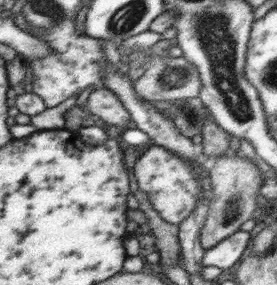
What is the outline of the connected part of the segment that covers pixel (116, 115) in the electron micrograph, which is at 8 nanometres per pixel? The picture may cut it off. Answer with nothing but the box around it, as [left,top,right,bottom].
[85,87,132,128]

